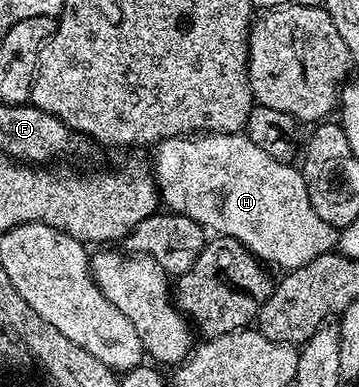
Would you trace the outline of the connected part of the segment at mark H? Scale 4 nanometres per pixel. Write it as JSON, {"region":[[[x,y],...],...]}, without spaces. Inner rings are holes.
{"region":[[[245,132],[167,137],[157,142],[154,151],[152,172],[155,181],[158,183],[161,204],[169,212],[184,215],[188,219],[200,223],[207,230],[213,231],[215,234],[236,239],[246,250],[253,253],[259,261],[265,263],[267,266],[273,267],[273,265],[279,265],[282,271],[299,269],[300,267],[304,267],[304,263],[312,263],[312,259],[331,252],[337,246],[339,230],[335,229],[333,225],[324,223],[324,219],[320,219],[320,215],[316,215],[316,207],[312,207],[312,199],[308,199],[308,187],[304,183],[301,172],[293,164],[285,165],[276,159],[272,159],[272,155],[267,155],[264,151],[260,151],[260,147],[256,147],[256,143],[252,143],[252,139],[248,139]]]}

